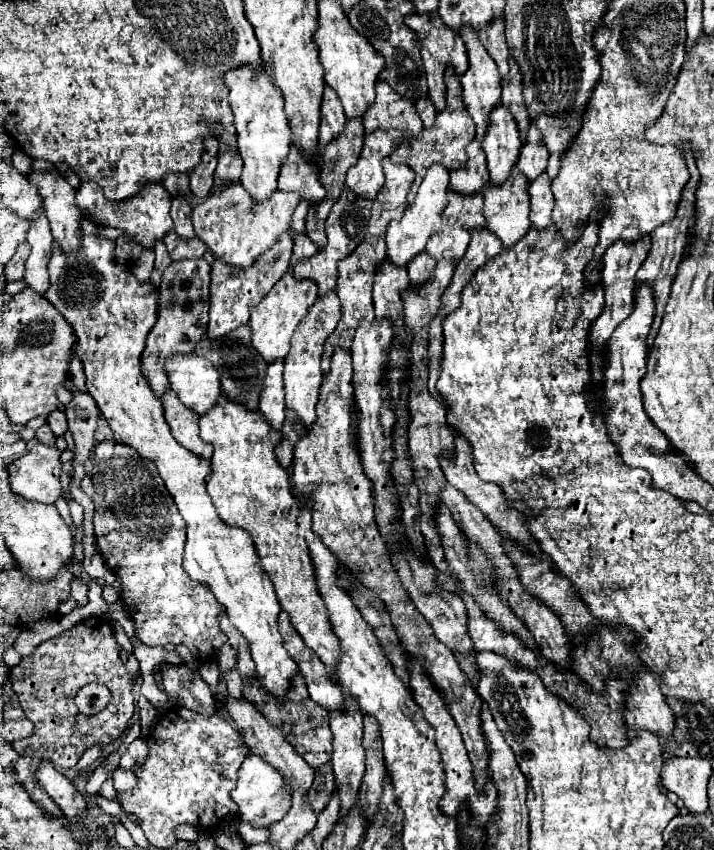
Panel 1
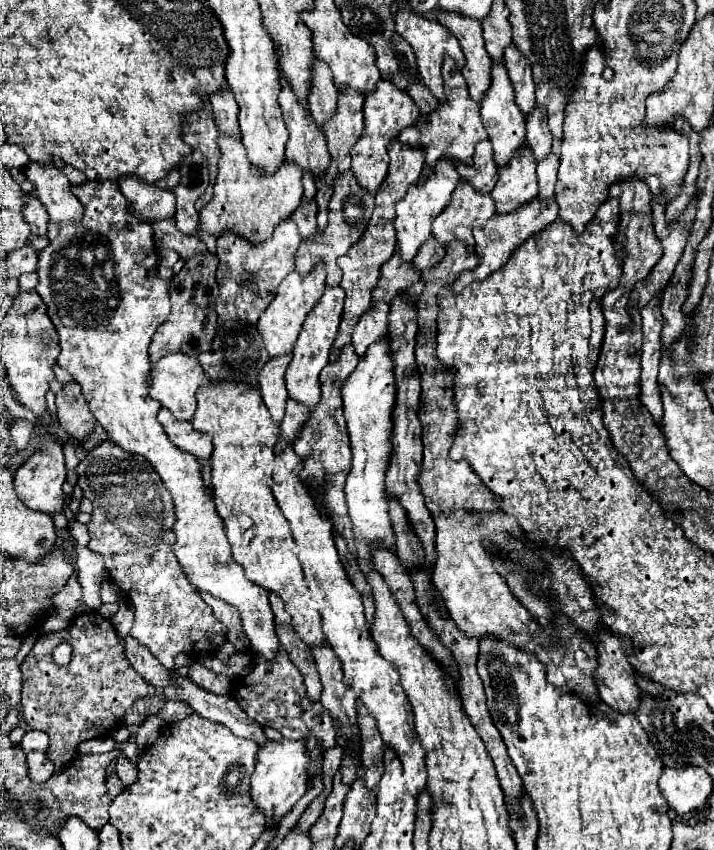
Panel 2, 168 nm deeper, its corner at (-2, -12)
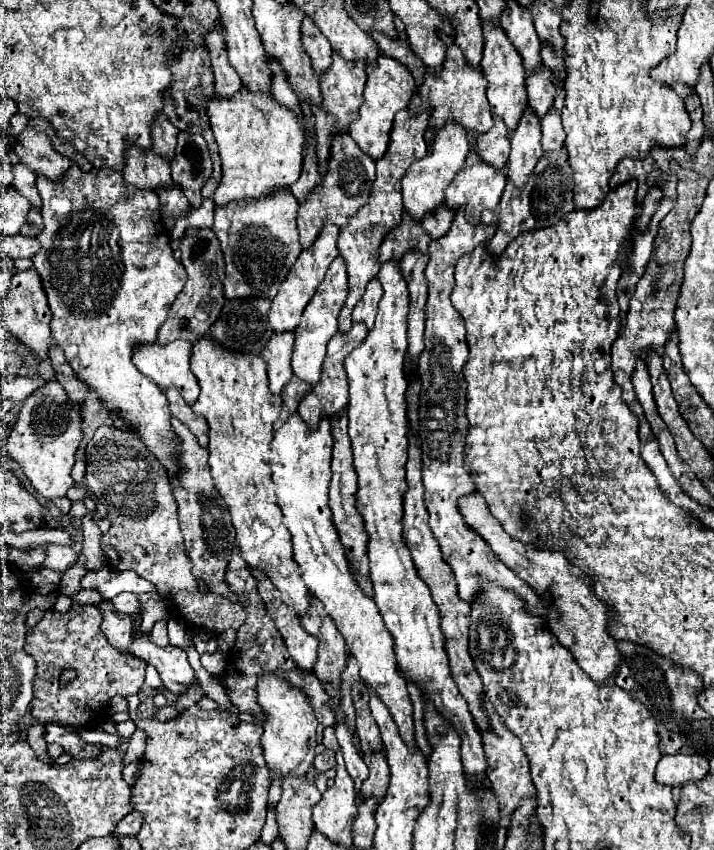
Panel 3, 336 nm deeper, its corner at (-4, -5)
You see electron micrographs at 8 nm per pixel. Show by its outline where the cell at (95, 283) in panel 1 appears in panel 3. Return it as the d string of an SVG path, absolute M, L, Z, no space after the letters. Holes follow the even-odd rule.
M71 165L59 183L39 175L37 189L43 199L41 215L45 227L37 235L41 249L31 257L31 261L41 275L49 307L53 311L53 339L65 351L67 363L79 379L103 399L107 409L115 411L133 427L135 435L143 439L151 453L159 455L159 461L173 477L179 457L175 447L179 441L173 437L169 427L171 413L167 407L167 397L149 377L141 375L131 361L135 345L153 343L157 339L157 331L165 323L171 303L187 281L185 267L173 257L169 247L169 233L165 231L159 215L157 191L131 187L125 183L123 173L115 173L113 169L91 169L85 173L77 165ZM51 197L69 199L71 209L57 213L51 207Z

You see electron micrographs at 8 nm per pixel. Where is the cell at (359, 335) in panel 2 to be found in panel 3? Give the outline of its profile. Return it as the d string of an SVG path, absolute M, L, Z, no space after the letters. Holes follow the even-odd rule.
M371 279L371 283L367 285L363 297L357 301L357 305L353 307L353 321L363 321L367 323L367 327L371 329L371 323L375 321L375 315L377 315L377 303L383 295L383 289L379 287L379 279Z

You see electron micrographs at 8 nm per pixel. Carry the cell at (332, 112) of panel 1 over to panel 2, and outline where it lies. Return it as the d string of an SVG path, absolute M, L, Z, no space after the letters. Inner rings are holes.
M315 58L313 66L315 70L313 70L313 86L309 94L309 110L315 126L323 130L323 126L335 116L339 90L333 86L333 76L329 74L329 66L325 66L325 62Z

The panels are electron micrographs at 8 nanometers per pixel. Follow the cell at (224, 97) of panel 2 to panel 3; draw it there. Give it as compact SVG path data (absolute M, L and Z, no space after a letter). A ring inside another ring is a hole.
M219 29L211 31L211 35L207 35L207 45L211 51L211 63L215 73L215 93L219 97L233 97L243 87L243 83L235 67L231 67L229 63L223 33Z

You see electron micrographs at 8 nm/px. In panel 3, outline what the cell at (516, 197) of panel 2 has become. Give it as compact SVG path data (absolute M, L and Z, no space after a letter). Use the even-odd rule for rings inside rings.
M527 107L519 119L519 125L511 133L511 155L505 169L507 179L515 185L527 183L541 155L541 121L535 111Z

